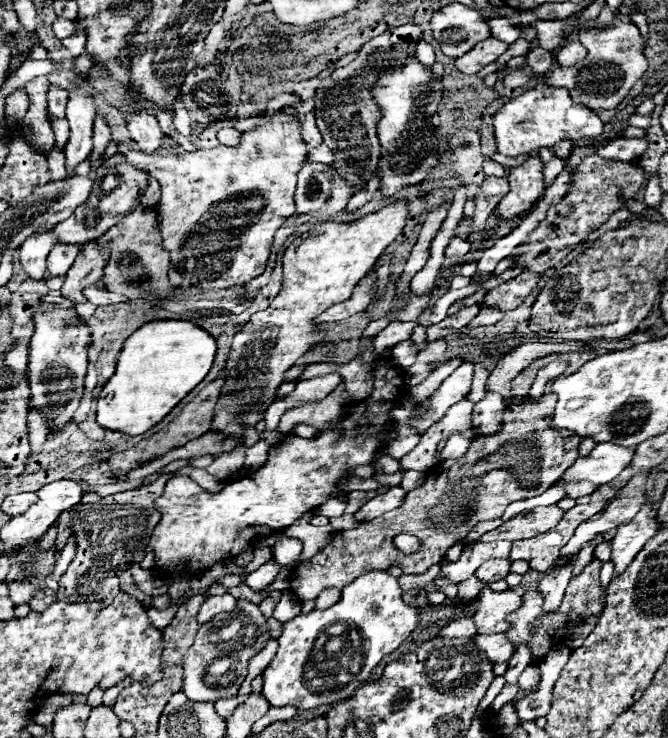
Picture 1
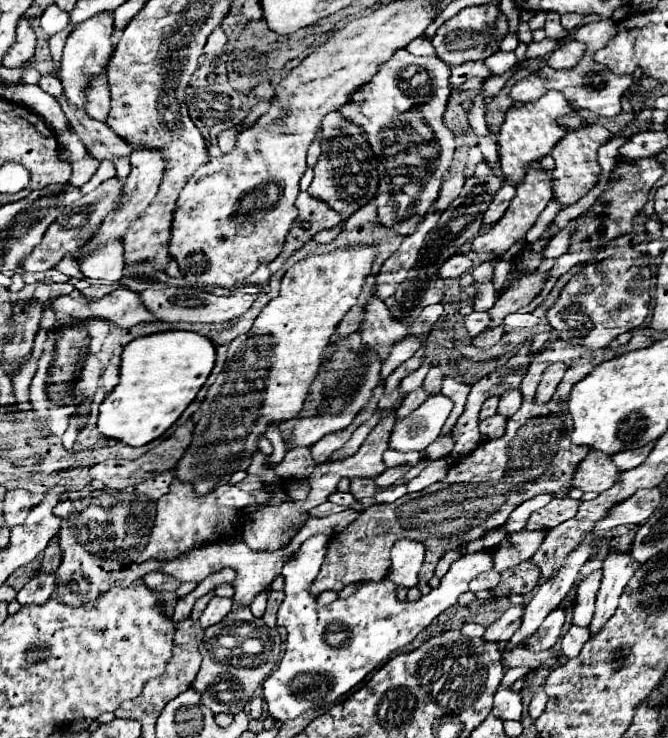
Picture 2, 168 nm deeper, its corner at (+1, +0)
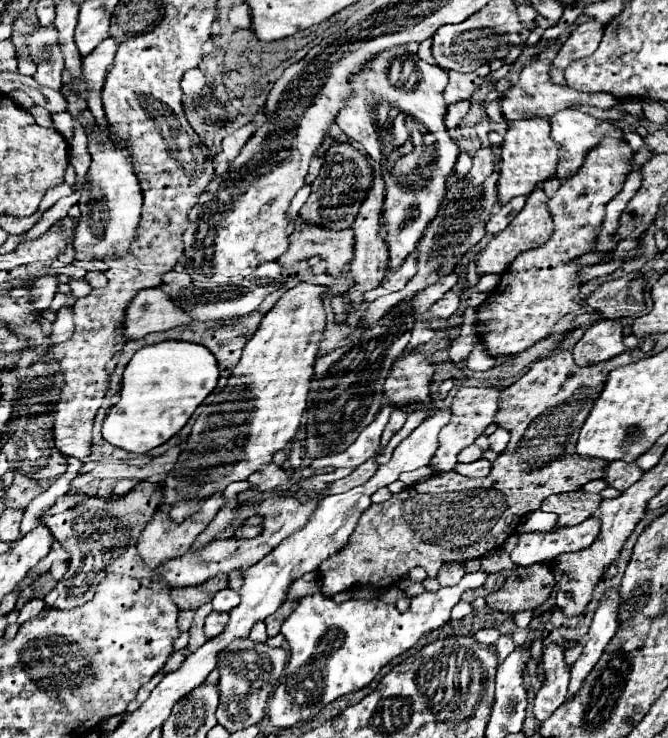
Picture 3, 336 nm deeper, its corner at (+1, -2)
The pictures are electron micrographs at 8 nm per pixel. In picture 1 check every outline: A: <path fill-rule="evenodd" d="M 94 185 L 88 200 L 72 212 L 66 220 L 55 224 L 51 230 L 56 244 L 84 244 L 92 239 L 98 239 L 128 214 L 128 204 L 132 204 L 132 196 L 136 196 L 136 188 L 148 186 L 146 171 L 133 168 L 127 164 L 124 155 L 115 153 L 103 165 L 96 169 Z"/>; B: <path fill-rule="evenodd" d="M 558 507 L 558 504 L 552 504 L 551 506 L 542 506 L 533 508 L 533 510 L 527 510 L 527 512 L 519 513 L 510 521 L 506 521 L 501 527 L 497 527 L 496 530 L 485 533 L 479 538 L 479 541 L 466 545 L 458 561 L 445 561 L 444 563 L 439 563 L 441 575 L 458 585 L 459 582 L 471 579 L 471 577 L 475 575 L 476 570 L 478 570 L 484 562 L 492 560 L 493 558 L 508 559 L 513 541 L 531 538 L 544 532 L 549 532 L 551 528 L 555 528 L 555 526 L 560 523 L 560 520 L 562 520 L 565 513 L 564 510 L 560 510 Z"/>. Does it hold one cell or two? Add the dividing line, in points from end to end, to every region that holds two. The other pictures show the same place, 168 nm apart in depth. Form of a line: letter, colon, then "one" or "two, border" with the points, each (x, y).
A: one
B: two, border (479, 541), (490, 541), (498, 538), (512, 541)

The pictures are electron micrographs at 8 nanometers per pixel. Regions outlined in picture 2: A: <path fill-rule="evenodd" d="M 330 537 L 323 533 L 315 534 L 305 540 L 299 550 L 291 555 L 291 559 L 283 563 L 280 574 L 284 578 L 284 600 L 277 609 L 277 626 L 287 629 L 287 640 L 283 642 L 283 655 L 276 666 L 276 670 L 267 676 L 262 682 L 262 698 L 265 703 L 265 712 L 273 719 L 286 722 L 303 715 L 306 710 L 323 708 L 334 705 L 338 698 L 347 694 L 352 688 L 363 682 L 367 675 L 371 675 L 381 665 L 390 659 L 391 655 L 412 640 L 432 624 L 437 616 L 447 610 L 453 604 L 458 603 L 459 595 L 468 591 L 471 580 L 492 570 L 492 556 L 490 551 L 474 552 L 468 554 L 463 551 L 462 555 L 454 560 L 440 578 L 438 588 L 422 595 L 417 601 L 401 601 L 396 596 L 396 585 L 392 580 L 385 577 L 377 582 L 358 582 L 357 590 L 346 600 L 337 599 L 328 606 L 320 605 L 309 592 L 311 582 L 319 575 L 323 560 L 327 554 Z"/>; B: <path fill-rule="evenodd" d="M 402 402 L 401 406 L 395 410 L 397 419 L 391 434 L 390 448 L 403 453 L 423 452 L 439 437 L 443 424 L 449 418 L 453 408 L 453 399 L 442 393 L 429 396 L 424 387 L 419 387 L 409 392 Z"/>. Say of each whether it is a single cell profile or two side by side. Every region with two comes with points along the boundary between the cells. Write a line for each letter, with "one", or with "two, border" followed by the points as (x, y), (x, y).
A: one
B: two, border (429, 397), (407, 415), (397, 418)

